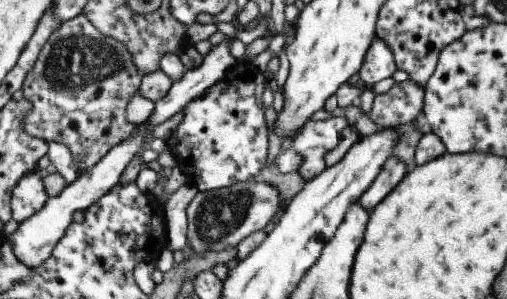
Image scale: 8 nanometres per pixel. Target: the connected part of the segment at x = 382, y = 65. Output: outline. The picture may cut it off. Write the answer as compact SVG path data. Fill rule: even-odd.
M375 38L370 45L359 70L360 79L367 85L374 85L396 72L396 62L392 50L382 38Z

